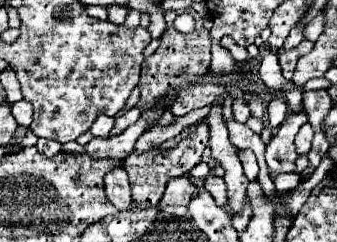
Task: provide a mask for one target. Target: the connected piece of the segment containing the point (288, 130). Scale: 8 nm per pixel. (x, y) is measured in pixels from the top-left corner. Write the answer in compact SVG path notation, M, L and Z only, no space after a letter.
M303 111L291 113L279 127L277 135L273 135L273 139L265 151L265 159L267 159L267 165L271 171L275 171L275 173L293 173L295 171L295 159L297 159L295 135L297 135L299 127L305 123L307 123L307 115Z

